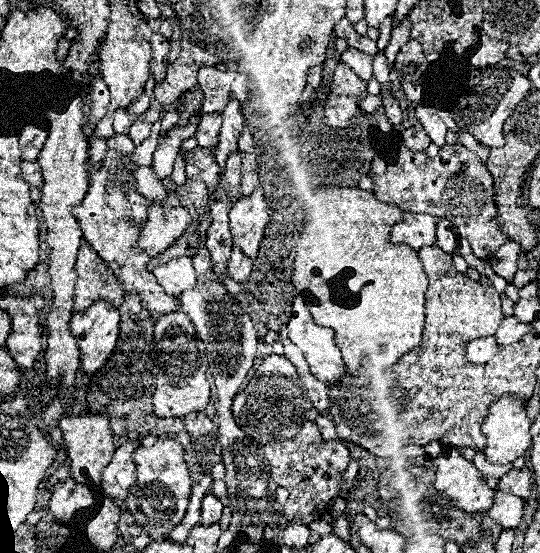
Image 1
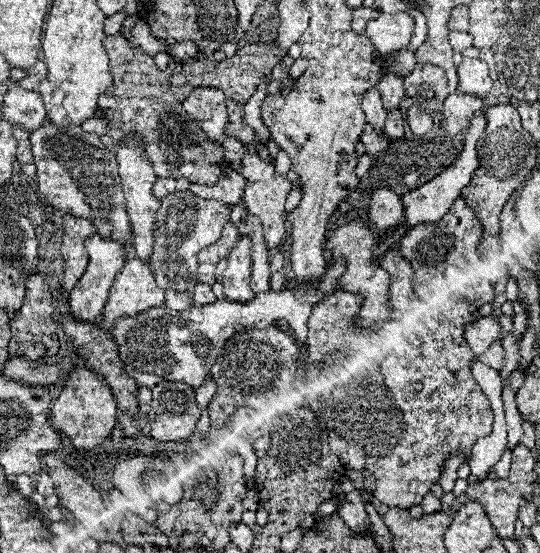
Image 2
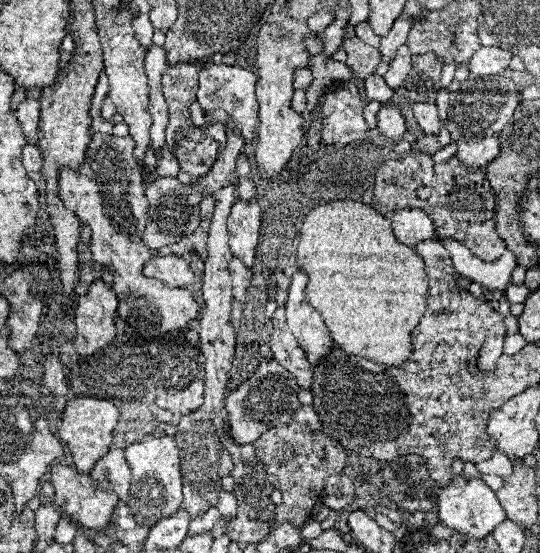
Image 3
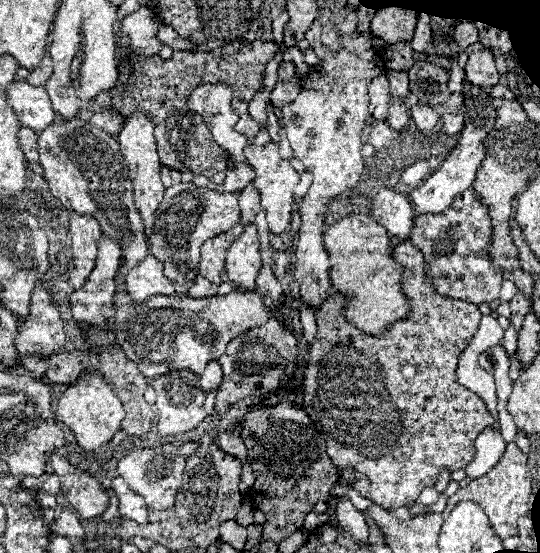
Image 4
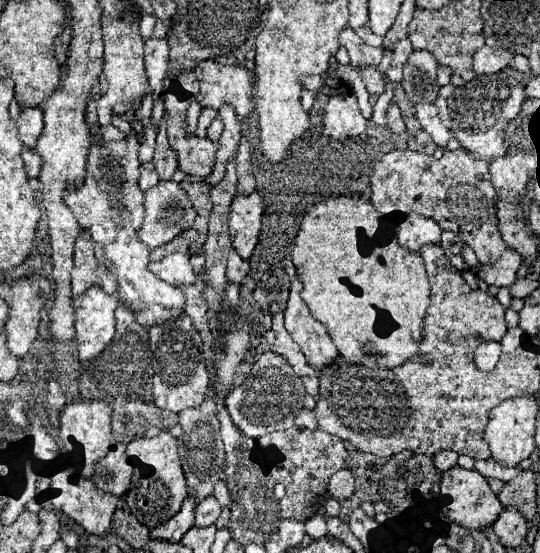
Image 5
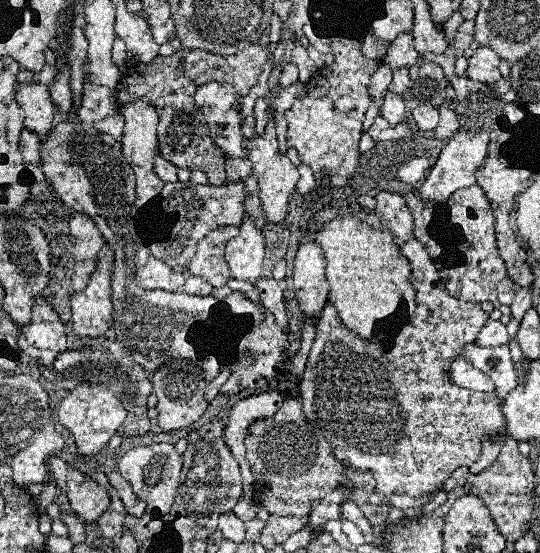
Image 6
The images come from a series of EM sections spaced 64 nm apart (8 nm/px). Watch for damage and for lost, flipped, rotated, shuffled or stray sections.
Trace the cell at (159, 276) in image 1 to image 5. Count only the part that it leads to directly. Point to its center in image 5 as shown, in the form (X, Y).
(175, 269)

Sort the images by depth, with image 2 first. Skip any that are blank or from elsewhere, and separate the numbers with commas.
2, 4, 6, 3, 5, 1

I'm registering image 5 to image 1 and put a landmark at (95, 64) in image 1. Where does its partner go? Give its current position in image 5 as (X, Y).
(92, 57)

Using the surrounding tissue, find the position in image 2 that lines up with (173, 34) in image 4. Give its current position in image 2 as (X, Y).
(167, 38)

